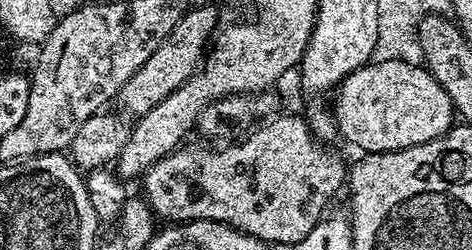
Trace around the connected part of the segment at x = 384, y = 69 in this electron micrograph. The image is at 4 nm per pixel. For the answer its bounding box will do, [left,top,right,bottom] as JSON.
[331,60,455,154]

